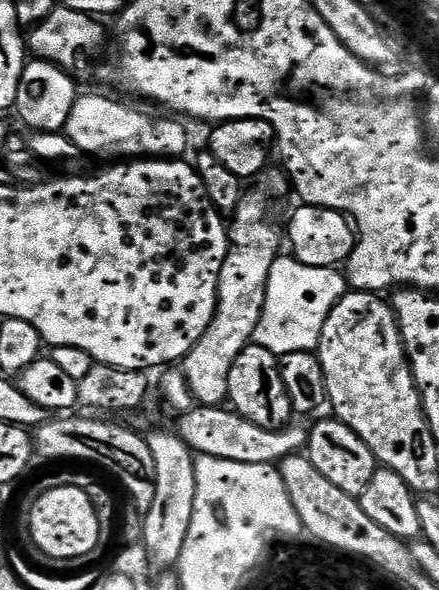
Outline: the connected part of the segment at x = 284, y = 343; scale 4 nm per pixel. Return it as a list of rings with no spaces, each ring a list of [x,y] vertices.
[[[282,254],[270,268],[263,317],[255,327],[253,343],[278,358],[290,353],[317,351],[326,318],[347,290],[347,279],[339,269],[306,266],[295,257]]]

